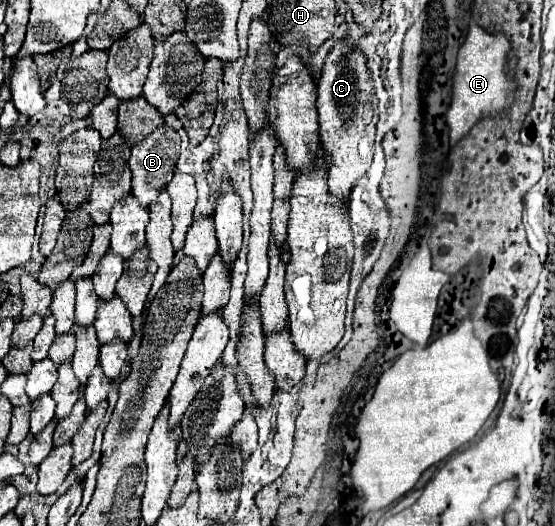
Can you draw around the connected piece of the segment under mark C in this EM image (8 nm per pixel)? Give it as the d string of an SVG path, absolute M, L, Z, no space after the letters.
M344 40L334 42L330 48L322 76L318 82L318 114L320 114L320 140L322 148L330 158L328 186L330 192L338 198L348 198L358 178L372 164L374 156L374 138L378 122L378 100L374 96L372 74L366 66L366 54L354 50L356 46Z

